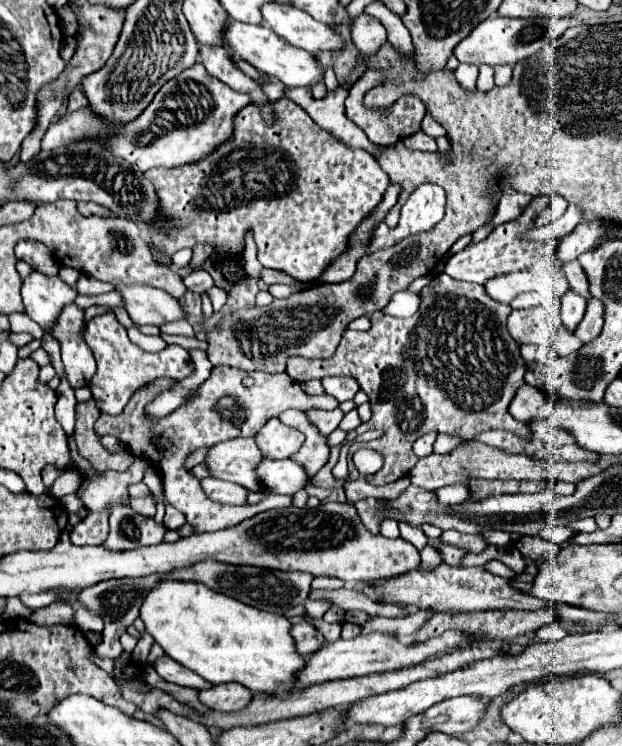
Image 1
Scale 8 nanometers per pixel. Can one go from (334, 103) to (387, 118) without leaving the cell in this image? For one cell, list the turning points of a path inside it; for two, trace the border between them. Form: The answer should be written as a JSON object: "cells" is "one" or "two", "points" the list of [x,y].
{"cells":"two","points":[[348,91],[349,95],[345,100],[345,114],[358,127],[364,130],[366,137],[371,142],[383,145]]}

